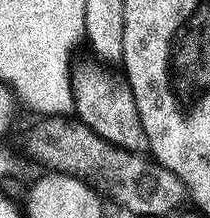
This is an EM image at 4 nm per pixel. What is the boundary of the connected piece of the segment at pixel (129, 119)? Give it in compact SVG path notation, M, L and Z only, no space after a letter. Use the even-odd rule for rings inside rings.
M78 60L74 64L71 80L73 82L73 107L76 120L82 121L91 131L107 143L132 153L145 153L149 140L143 131L143 119L139 115L139 107L135 103L135 95L129 90L129 82L125 79L113 81L104 73L96 60Z

